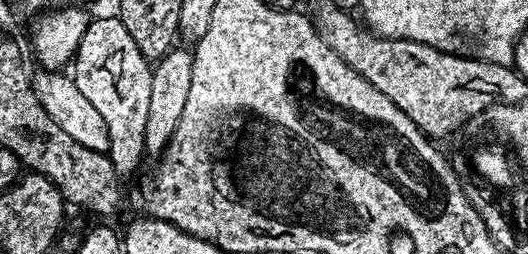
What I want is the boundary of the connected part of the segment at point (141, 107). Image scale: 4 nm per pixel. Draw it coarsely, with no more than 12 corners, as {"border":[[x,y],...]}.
{"border":[[119,16],[89,20],[74,80],[124,179],[145,156],[152,65]]}

